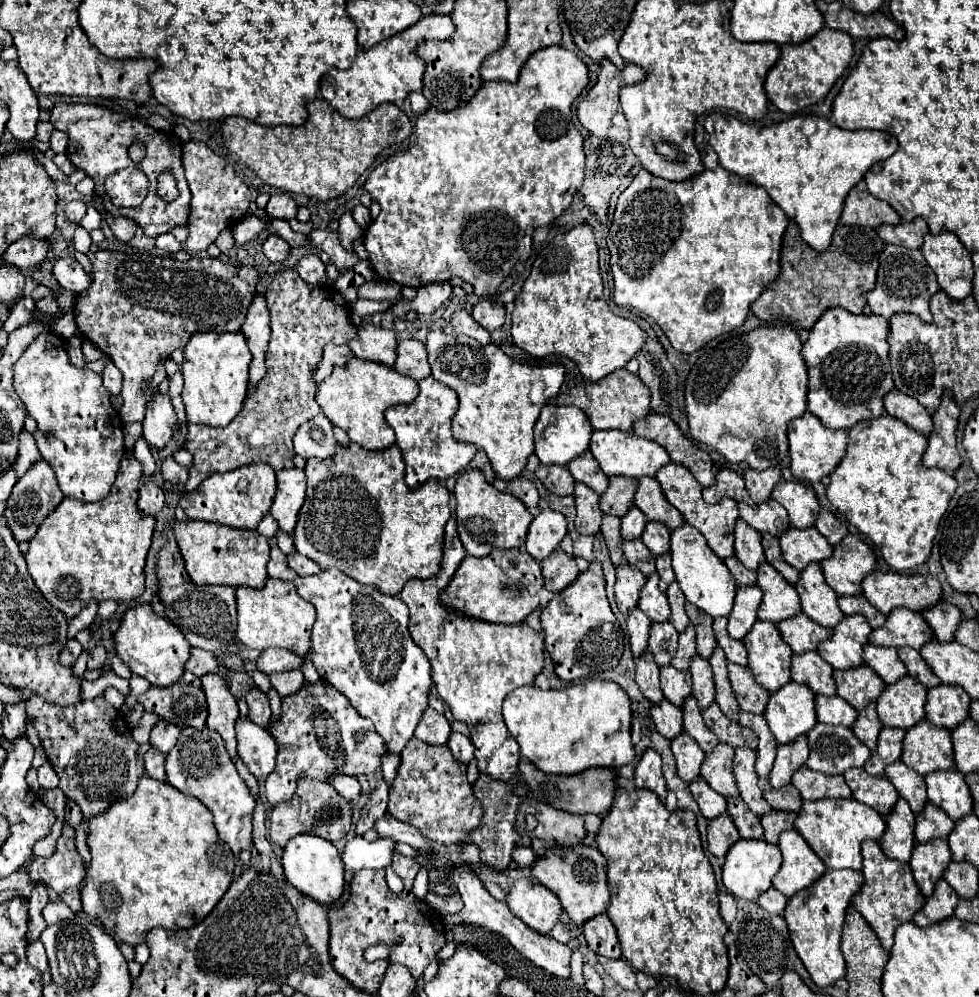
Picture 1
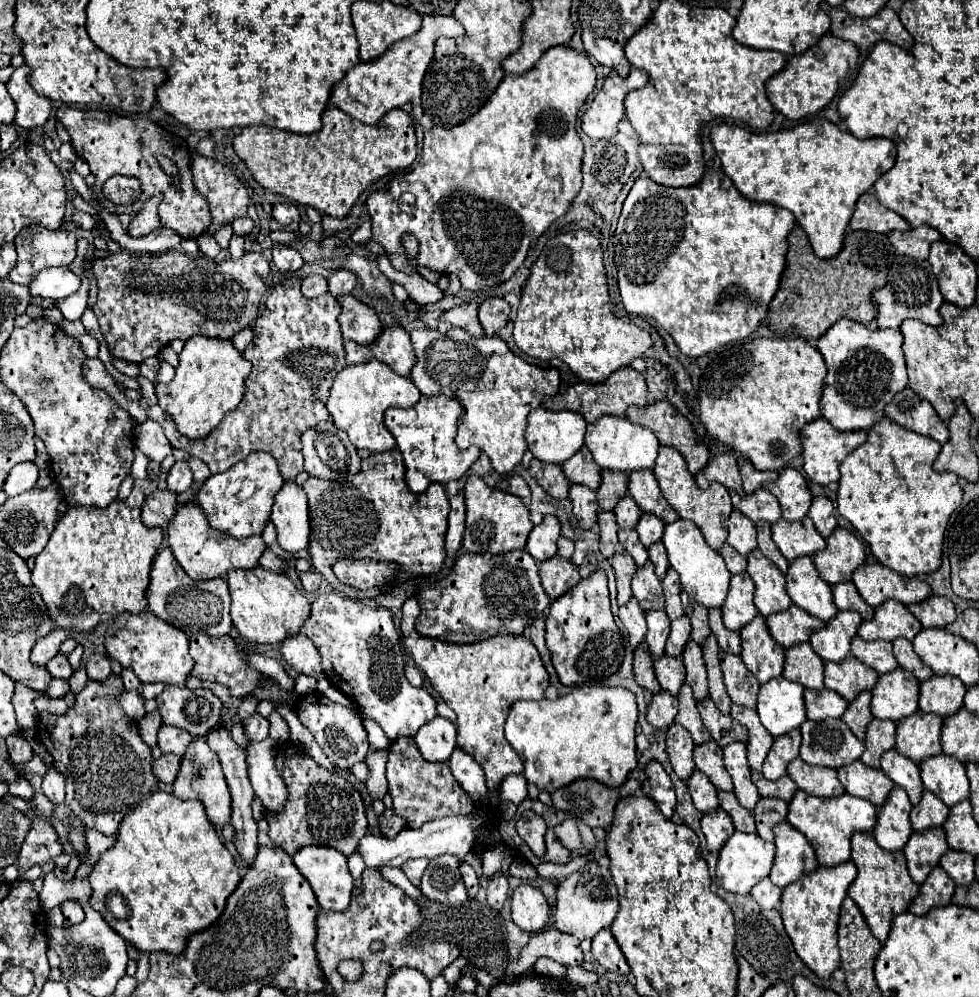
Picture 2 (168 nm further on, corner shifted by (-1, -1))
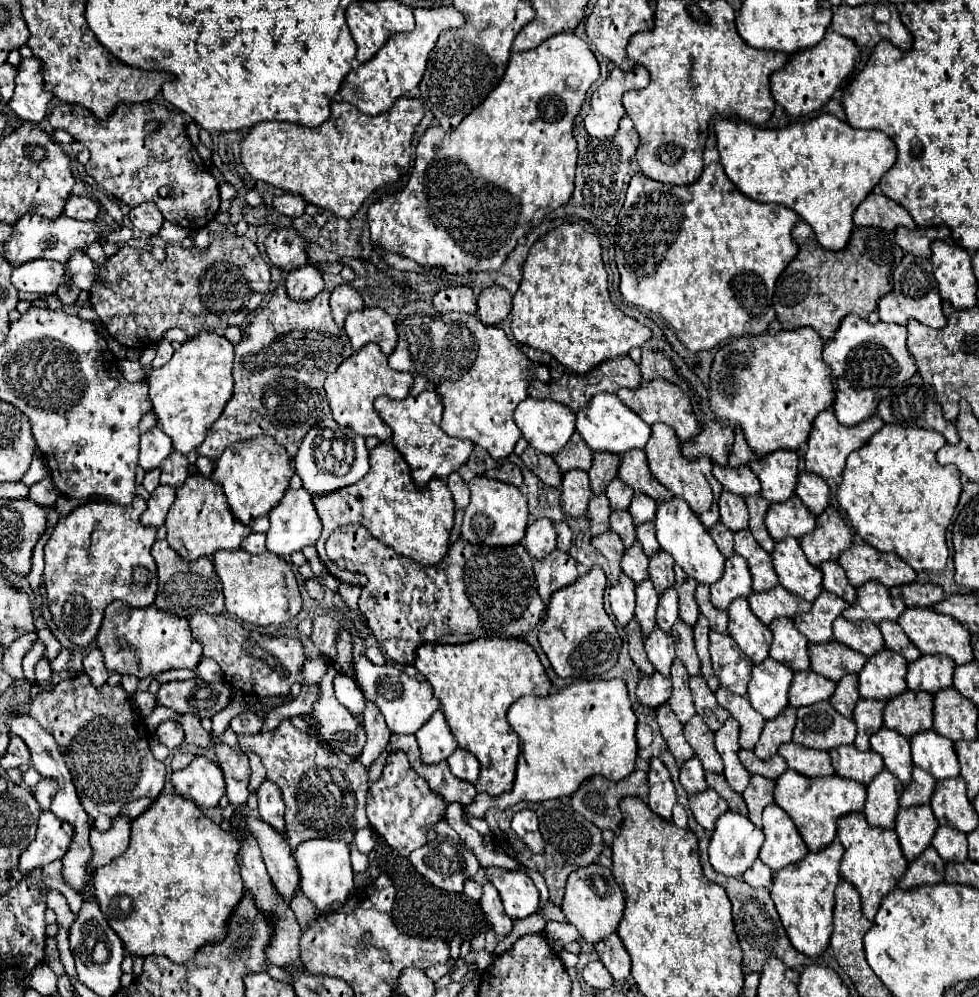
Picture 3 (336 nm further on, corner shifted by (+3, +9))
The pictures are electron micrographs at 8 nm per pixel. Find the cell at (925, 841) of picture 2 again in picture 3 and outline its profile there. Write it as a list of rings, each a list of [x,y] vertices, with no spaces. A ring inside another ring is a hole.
[[[915,805],[915,809],[901,809],[895,817],[895,833],[899,837],[907,861],[915,861],[921,851],[929,847],[939,823],[929,805]]]

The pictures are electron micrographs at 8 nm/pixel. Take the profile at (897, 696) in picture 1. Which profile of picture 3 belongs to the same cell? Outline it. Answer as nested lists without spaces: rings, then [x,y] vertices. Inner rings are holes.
[[[883,647],[879,653],[869,657],[859,671],[859,693],[865,699],[889,701],[907,689],[905,675],[907,661],[899,653]]]

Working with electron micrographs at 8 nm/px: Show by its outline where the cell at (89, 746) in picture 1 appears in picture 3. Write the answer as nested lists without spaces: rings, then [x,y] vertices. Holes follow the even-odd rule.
[[[77,673],[71,679],[59,681],[53,687],[53,691],[43,691],[31,701],[29,715],[37,719],[37,723],[43,729],[47,729],[55,737],[57,745],[61,747],[65,763],[73,775],[73,783],[77,787],[81,805],[89,817],[97,817],[103,813],[113,819],[125,803],[139,799],[139,797],[155,799],[163,791],[165,765],[151,755],[145,723],[137,715],[131,703],[133,703],[131,697],[125,693],[121,685],[119,687],[103,685],[101,689],[95,689],[85,673]]]

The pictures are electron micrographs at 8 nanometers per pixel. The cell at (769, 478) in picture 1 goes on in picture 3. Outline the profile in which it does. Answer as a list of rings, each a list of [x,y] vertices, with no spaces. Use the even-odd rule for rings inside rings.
[[[737,429],[735,431],[735,443],[731,447],[731,457],[729,457],[729,465],[731,467],[739,467],[739,465],[749,465],[751,461],[755,461],[757,455],[753,453],[753,449],[747,445],[743,431]]]

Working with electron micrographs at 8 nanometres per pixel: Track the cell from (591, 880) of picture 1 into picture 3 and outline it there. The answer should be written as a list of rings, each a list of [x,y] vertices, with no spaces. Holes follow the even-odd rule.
[[[589,865],[573,871],[567,879],[567,889],[565,889],[565,899],[563,899],[563,913],[567,915],[569,923],[577,927],[579,935],[587,943],[597,943],[609,937],[611,933],[617,931],[619,921],[623,919],[623,909],[625,909],[625,897],[617,881],[613,879],[611,869],[603,865]]]

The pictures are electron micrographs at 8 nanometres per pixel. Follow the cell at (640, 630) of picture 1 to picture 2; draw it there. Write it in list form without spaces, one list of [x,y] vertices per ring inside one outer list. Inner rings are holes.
[[[631,597],[627,605],[619,607],[619,619],[629,631],[629,641],[631,647],[637,649],[637,645],[645,639],[647,633],[647,623],[645,623],[645,611],[639,607],[639,603]]]

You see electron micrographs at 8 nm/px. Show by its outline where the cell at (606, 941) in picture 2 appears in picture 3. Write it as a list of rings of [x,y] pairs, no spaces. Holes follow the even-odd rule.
[[[617,933],[599,941],[595,945],[595,951],[615,981],[625,981],[631,977],[631,959]]]

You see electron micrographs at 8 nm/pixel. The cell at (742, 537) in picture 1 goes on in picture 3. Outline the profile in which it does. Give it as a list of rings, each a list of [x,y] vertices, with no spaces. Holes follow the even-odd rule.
[[[727,489],[721,491],[721,497],[717,501],[719,505],[719,515],[721,515],[721,523],[725,523],[731,531],[739,531],[739,529],[747,529],[747,507],[743,497],[729,493]]]

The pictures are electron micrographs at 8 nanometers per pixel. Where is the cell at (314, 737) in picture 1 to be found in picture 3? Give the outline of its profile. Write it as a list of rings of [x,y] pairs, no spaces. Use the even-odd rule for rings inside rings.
[[[331,667],[329,673],[323,677],[321,695],[313,707],[311,717],[319,719],[325,739],[329,739],[335,747],[343,749],[349,757],[359,757],[365,745],[365,731],[361,721],[335,699],[331,685],[335,675],[337,671]]]

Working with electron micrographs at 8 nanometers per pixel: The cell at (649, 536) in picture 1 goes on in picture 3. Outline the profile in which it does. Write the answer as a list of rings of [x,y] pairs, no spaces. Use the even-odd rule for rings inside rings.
[[[635,493],[633,501],[629,505],[629,513],[631,513],[635,525],[641,525],[645,521],[653,521],[655,509],[657,509],[657,503],[651,497],[643,495],[643,493]]]

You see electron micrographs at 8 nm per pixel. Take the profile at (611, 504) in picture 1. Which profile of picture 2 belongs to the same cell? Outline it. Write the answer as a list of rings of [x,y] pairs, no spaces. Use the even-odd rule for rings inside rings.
[[[603,471],[601,487],[597,489],[597,503],[603,511],[613,511],[617,501],[627,495],[629,475],[621,471]]]

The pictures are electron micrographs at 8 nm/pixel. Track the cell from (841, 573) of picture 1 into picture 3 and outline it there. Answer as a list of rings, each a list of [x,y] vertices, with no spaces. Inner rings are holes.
[[[827,507],[817,517],[817,527],[813,533],[801,537],[799,545],[809,563],[819,567],[823,561],[833,561],[841,555],[841,551],[851,547],[851,529],[841,519],[837,509]]]

